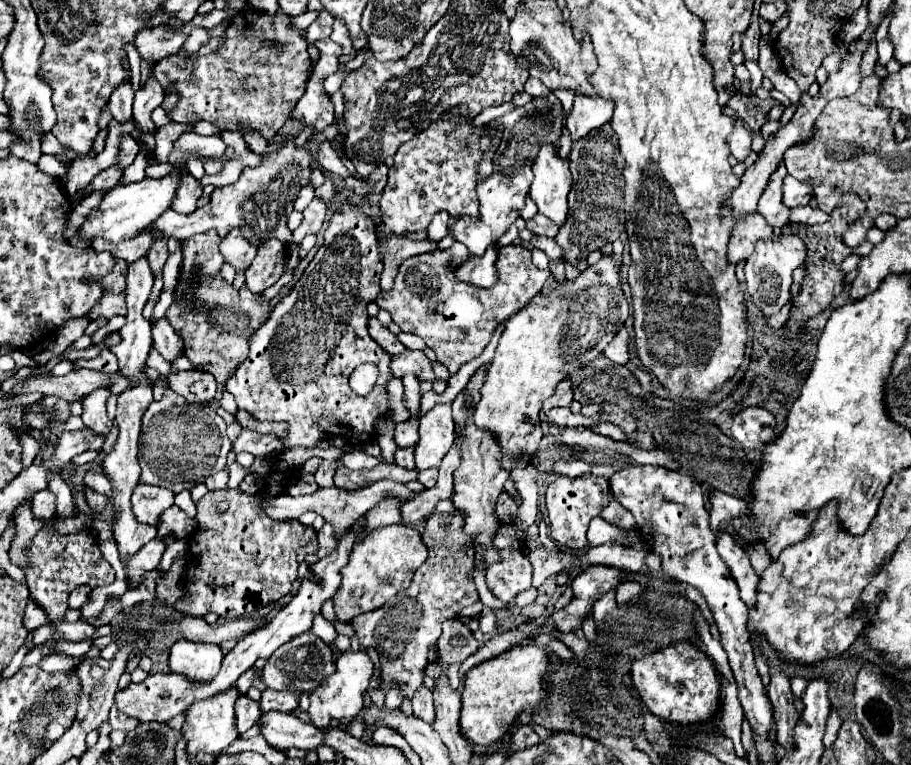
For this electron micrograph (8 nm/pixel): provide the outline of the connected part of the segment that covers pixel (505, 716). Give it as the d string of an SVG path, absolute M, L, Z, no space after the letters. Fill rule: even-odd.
M521 644L515 646L479 666L475 666L463 680L461 690L461 732L465 738L469 738L473 744L479 746L493 746L497 744L503 734L513 732L519 714L525 712L525 708L539 708L547 700L545 686L545 674L551 664L549 652L537 644Z

